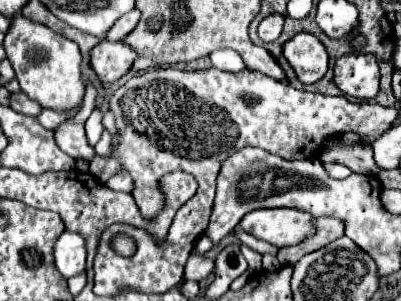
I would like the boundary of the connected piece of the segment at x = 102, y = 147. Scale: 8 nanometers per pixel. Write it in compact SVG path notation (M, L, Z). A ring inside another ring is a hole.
M104 130L104 134L102 134L102 138L98 140L98 144L94 146L94 150L96 150L96 154L98 156L102 156L102 158L108 158L110 156L110 134L108 134L108 130Z

